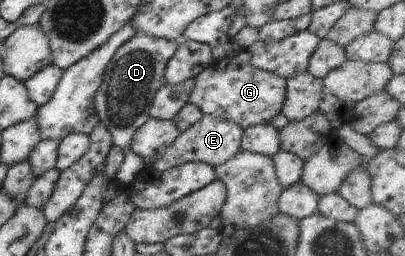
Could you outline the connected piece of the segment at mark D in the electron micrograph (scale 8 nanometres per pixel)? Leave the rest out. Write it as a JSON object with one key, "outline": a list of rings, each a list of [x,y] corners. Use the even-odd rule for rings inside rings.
{"outline":[[[135,34],[114,53],[112,61],[106,66],[102,83],[94,96],[99,123],[104,123],[106,129],[110,131],[113,145],[126,151],[124,161],[116,173],[116,178],[122,181],[125,187],[131,187],[140,170],[145,167],[144,159],[134,155],[129,150],[129,145],[132,143],[136,130],[149,118],[152,100],[165,83],[164,72],[168,61],[178,49],[177,45],[178,42],[169,39]]]}

